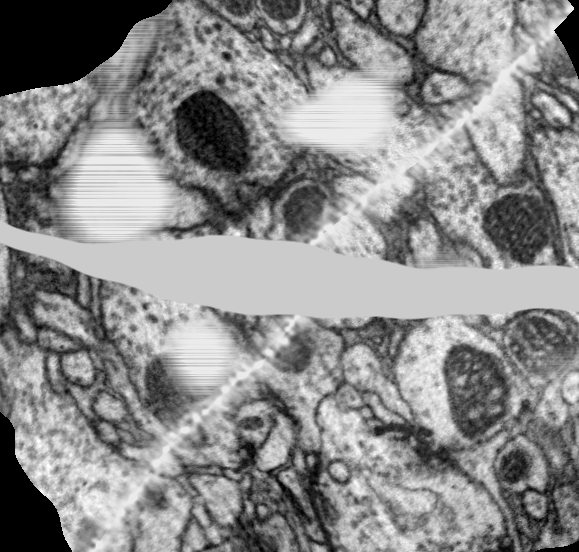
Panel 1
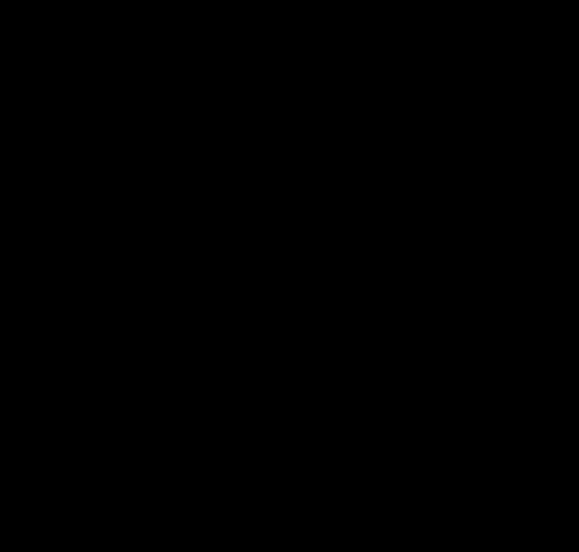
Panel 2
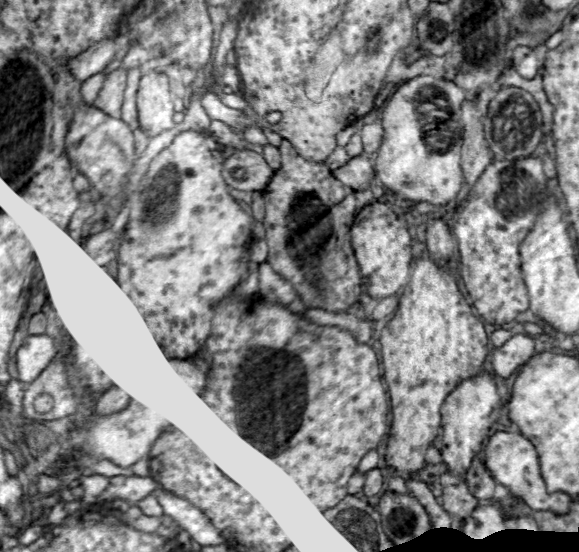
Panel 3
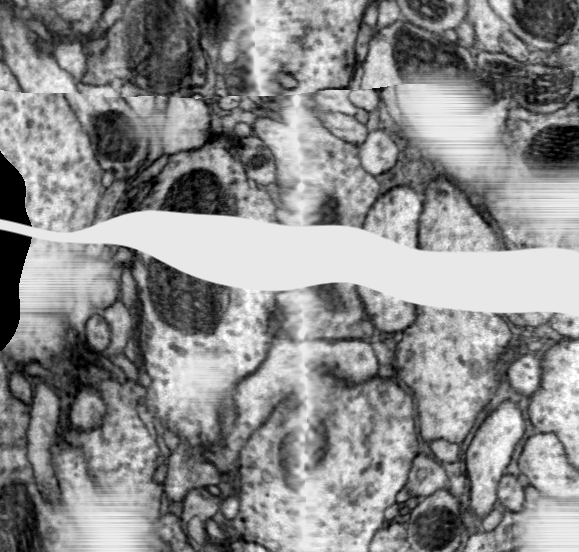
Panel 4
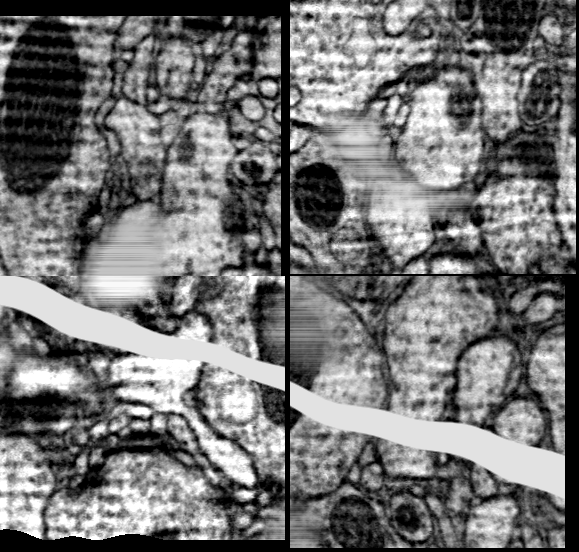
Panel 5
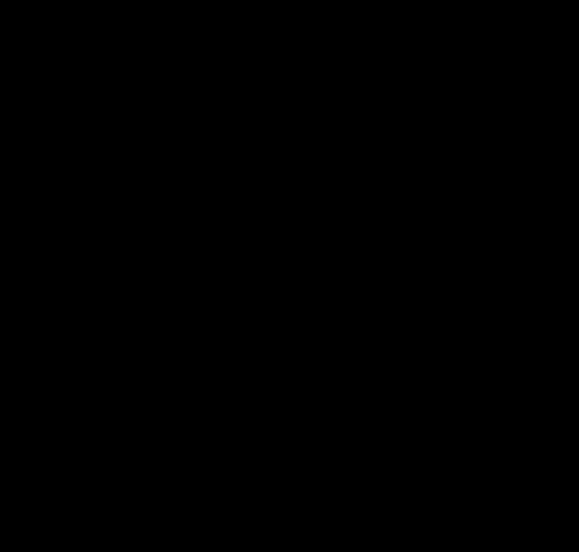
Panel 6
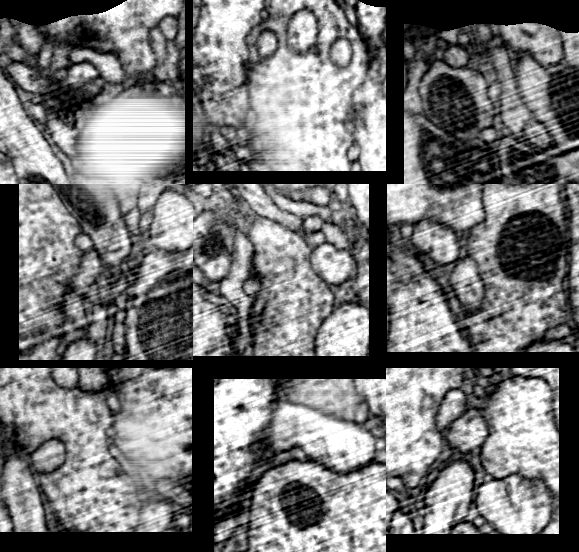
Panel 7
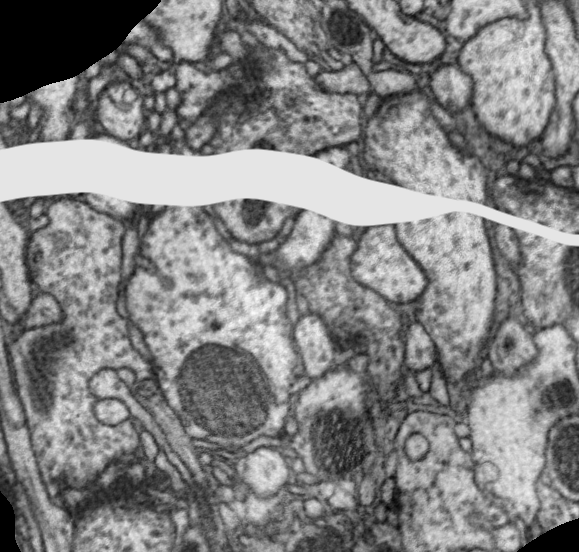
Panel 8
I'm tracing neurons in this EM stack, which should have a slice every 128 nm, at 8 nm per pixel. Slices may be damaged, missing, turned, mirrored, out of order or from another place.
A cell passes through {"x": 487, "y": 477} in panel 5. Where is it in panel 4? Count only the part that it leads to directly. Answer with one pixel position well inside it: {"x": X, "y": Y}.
{"x": 511, "y": 495}

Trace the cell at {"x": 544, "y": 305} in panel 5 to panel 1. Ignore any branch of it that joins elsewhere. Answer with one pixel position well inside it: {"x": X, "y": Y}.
{"x": 438, "y": 87}

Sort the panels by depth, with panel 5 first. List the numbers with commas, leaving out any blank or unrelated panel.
5, 3, 1, 4, 7, 8

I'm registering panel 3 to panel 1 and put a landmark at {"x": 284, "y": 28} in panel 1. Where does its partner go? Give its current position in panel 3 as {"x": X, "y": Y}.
{"x": 394, "y": 490}

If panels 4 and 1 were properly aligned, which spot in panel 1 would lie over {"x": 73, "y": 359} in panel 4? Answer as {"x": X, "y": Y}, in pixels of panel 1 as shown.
{"x": 37, "y": 355}

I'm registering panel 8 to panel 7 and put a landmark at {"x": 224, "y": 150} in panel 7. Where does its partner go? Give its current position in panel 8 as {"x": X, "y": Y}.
{"x": 359, "y": 523}

